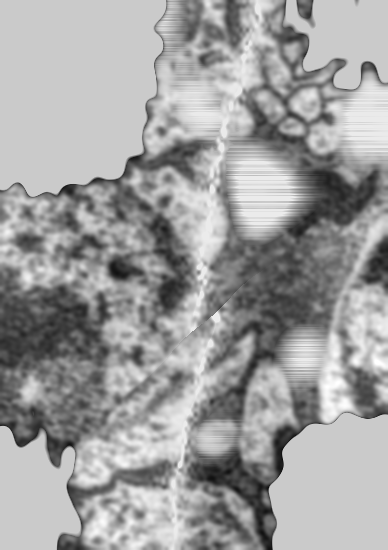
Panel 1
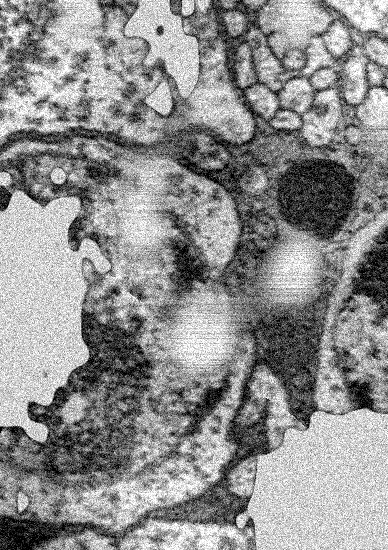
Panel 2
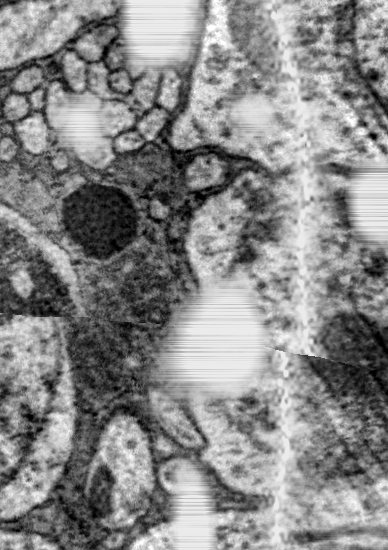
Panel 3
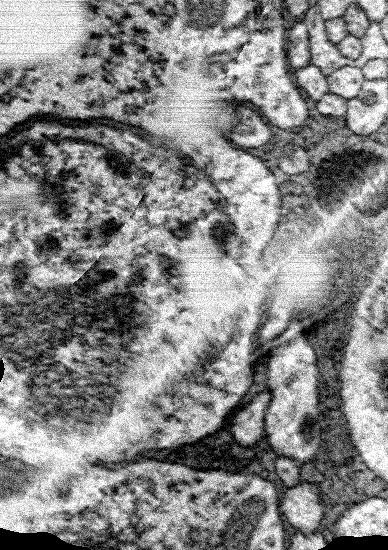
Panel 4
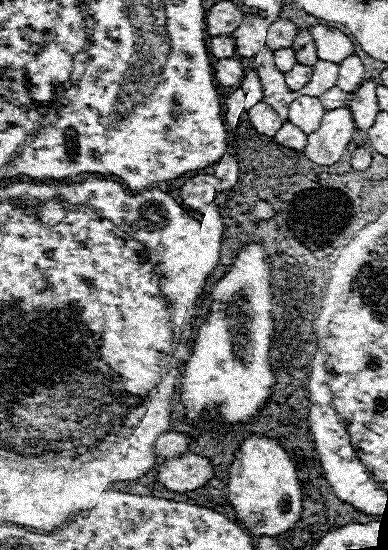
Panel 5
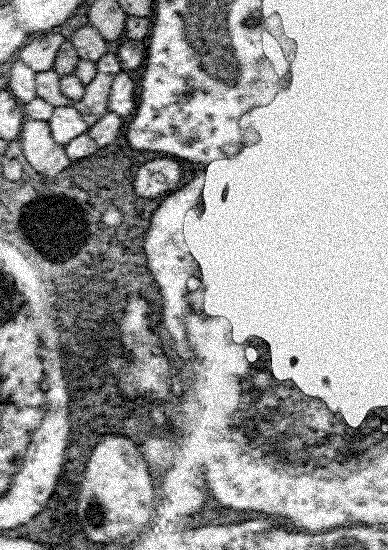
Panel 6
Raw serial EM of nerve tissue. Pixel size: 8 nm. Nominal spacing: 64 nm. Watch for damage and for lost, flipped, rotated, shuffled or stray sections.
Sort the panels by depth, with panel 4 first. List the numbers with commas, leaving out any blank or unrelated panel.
4, 2, 1, 3, 6, 5

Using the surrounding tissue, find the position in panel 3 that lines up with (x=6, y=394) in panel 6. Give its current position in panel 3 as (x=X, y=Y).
(x=15, y=382)

